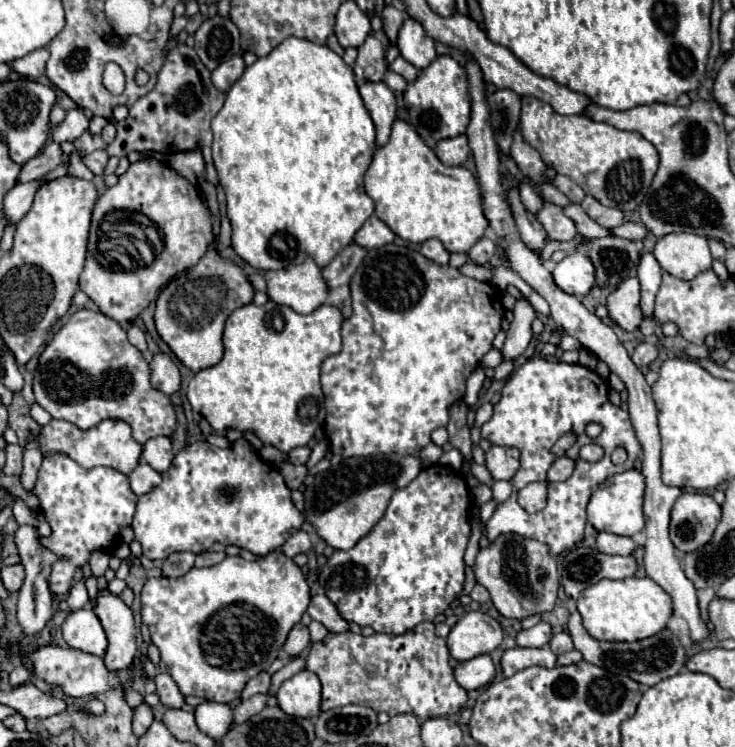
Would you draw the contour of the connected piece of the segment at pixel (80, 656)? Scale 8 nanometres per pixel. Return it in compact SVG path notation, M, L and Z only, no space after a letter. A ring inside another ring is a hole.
M56 645L38 649L30 653L30 659L34 663L34 671L38 677L42 677L44 681L48 681L50 685L60 687L66 695L70 697L90 697L90 695L98 695L104 693L120 683L126 683L128 677L136 677L138 669L130 669L124 673L108 673L108 669L104 669L104 663L100 657L84 653L84 651L76 651L76 649L60 649Z

